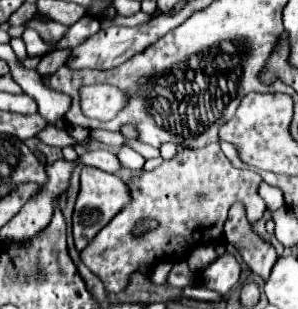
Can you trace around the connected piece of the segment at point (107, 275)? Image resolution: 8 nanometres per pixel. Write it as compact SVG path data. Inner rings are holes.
M214 141L202 149L182 149L178 151L176 157L164 161L158 169L154 171L144 171L140 177L134 177L128 187L132 193L132 203L126 205L80 253L82 263L86 265L94 274L98 275L102 282L105 283L107 291L119 293L128 285L130 273L140 269L140 265L144 267L152 267L162 259L180 259L186 255L186 245L178 243L180 237L190 237L194 235L194 239L204 241L206 235L208 239L220 239L222 237L222 227L224 221L228 217L228 209L240 201L244 203L248 209L256 209L254 215L264 215L266 211L266 203L262 201L262 197L258 195L258 185L260 185L260 175L256 171L250 169L236 169L232 167L230 159L222 153L220 143ZM144 219L158 219L160 227L158 229L150 229L146 231L142 237L134 235L134 229L140 221Z

